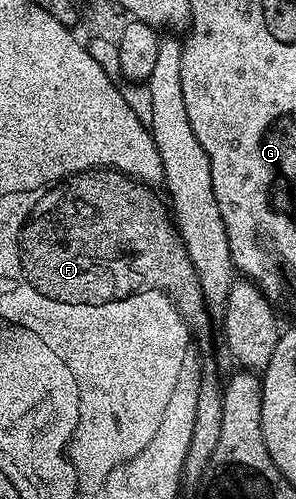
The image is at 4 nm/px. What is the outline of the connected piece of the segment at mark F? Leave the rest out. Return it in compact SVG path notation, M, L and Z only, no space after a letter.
M91 169L89 171L79 171L76 175L71 175L68 179L63 179L61 183L55 183L49 189L41 192L38 197L38 204L32 208L30 211L30 217L27 219L26 224L22 226L21 236L26 240L26 243L23 244L25 248L25 263L26 263L26 271L29 272L30 279L33 280L35 287L41 288L41 291L44 291L46 295L53 295L55 299L64 299L64 300L83 300L89 301L90 303L100 303L100 301L106 301L106 299L112 299L112 297L120 297L120 295L126 295L126 293L130 293L130 291L136 291L138 286L142 284L144 281L146 283L151 283L153 285L157 284L165 284L166 287L170 289L170 291L174 291L174 293L178 296L178 302L182 304L183 309L185 310L186 315L189 315L190 323L194 324L194 327L198 328L200 331L204 331L206 327L206 321L211 318L211 314L206 309L206 301L202 296L202 289L200 285L200 281L196 275L196 269L192 267L192 261L188 259L188 253L184 249L184 245L182 244L182 236L179 235L177 226L172 218L171 212L168 210L167 204L164 202L162 204L162 199L157 195L155 188L153 186L147 185L137 179L132 179L130 176L125 175L123 171L115 171L113 169Z

